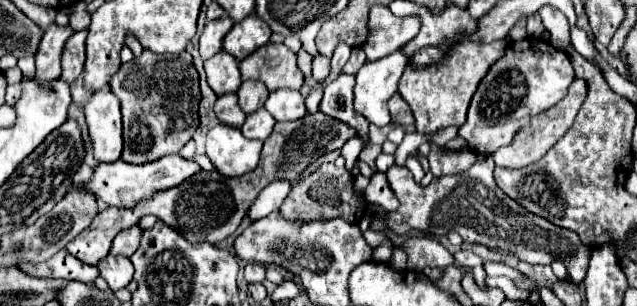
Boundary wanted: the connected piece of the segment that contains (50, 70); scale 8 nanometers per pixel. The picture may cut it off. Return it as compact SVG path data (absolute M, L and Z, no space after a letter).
M51 26L45 30L45 36L39 44L39 50L35 54L35 64L37 64L37 82L45 82L47 86L61 76L61 54L63 46L71 36L71 28L61 28L61 26Z

